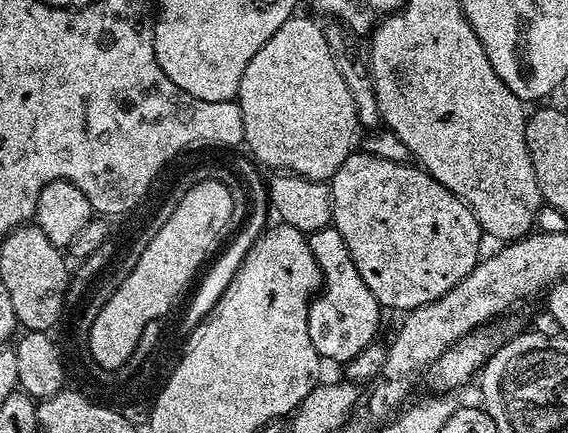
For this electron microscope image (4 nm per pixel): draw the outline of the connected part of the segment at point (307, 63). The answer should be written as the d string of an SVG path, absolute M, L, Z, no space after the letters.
M287 19L283 25L250 57L250 65L242 73L238 96L244 143L247 154L257 164L265 163L284 173L301 175L307 179L331 180L332 175L357 150L358 131L354 97L338 73L330 45L326 43L319 22L312 19Z

